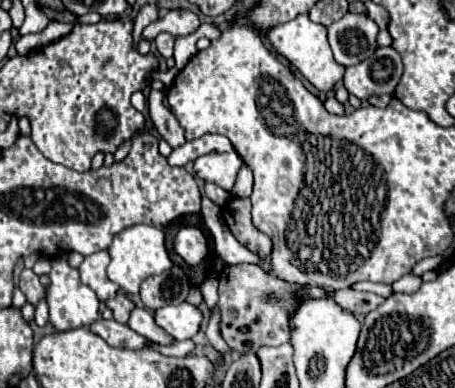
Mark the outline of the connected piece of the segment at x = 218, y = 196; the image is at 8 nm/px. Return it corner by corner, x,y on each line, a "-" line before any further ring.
205,183
205,195
215,203
215,205
223,205
223,203
227,203
227,199
231,197
231,193
227,193
227,191
223,191
221,187
217,187
215,183

